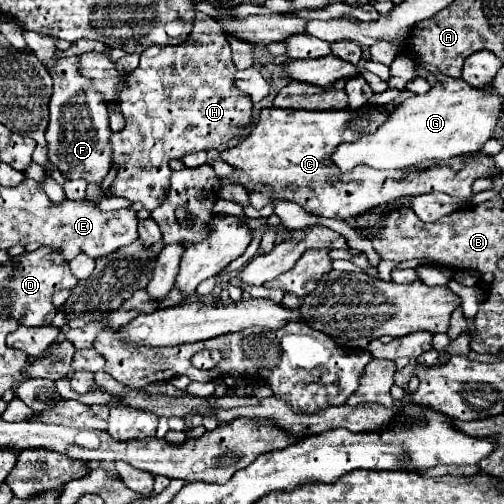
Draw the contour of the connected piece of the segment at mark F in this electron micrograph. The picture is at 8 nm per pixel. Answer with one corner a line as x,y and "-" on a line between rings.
76,57
58,59
50,69
54,79
54,93
50,99
50,125
46,129
50,161
68,179
84,179
88,185
100,185
112,167
108,107
100,93
92,89
92,83
78,75

